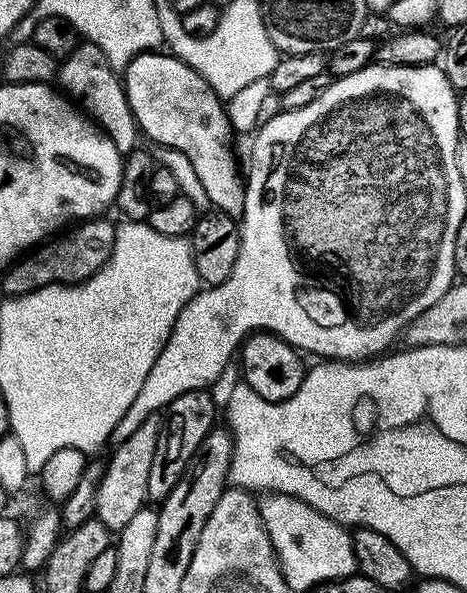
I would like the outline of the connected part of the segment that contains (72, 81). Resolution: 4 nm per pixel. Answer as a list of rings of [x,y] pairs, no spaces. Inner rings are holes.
[[[87,40],[81,41],[76,50],[59,63],[59,82],[59,89],[103,130],[121,155],[127,156],[130,151],[137,149],[139,142],[136,141],[141,141],[142,138],[140,127],[132,115],[124,83],[118,77],[117,71],[113,70],[110,60],[106,60],[102,48]]]

